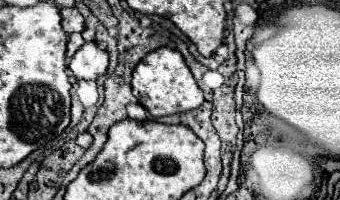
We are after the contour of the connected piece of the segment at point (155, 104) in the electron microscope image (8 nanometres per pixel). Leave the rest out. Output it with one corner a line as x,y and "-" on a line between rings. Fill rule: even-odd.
160,47
160,49
148,53
136,65
136,69
132,73
132,93
152,117
186,113
186,111
200,107
200,103
204,103
204,95
202,95
198,83
194,81
188,65
184,63
184,57
180,55
180,51
170,49
170,47

